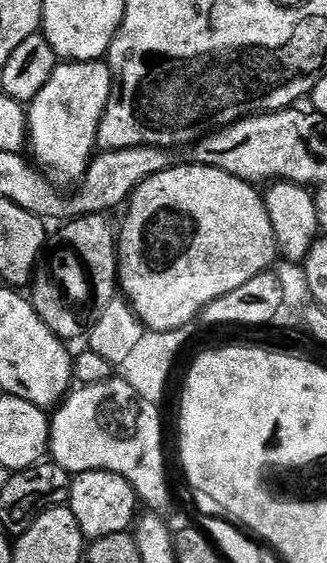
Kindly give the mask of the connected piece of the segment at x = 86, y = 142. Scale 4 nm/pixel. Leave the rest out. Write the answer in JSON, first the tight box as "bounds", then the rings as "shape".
{"bounds":[27,60,113,181],"shape":[[[104,60],[58,64],[51,79],[47,79],[47,87],[39,91],[39,95],[27,109],[27,141],[31,149],[33,145],[33,153],[38,161],[36,164],[44,167],[50,174],[58,173],[59,176],[66,177],[69,181],[75,180],[76,177],[84,178],[95,157],[93,149],[98,148],[97,133],[100,131],[101,120],[112,90],[113,71]]]}

